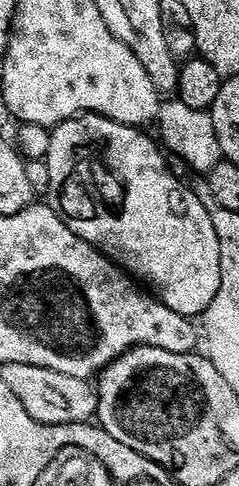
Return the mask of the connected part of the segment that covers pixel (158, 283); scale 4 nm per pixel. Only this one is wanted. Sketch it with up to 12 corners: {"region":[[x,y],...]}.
{"region":[[146,130],[51,131],[49,206],[194,320],[221,245]]}

